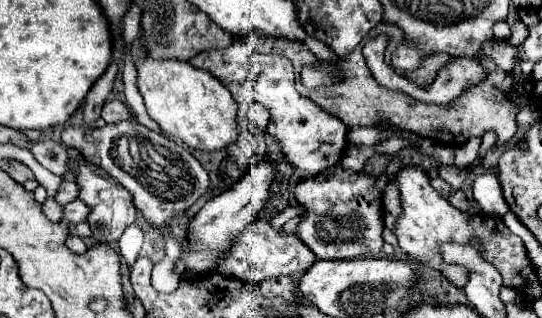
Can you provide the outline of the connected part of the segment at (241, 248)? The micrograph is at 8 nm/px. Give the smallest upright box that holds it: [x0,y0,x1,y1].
[218,218,316,282]

